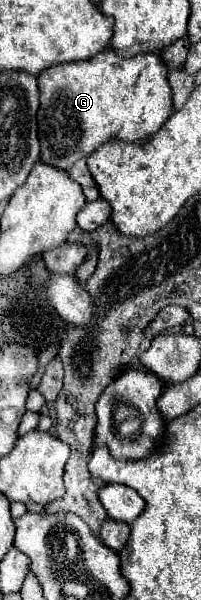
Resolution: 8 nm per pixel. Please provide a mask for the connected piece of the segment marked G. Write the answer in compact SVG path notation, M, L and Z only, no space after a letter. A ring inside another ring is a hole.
M106 48L102 52L98 52L96 56L88 58L88 60L78 60L78 62L64 62L64 64L54 64L48 66L40 76L38 76L38 88L40 88L40 110L38 110L38 138L40 138L40 146L42 146L42 154L40 160L44 164L56 166L60 170L70 170L70 166L74 166L76 160L80 158L88 158L100 144L110 142L110 140L144 140L150 134L158 132L160 126L166 122L166 118L170 118L170 114L174 112L172 106L172 88L168 86L168 66L162 64L162 58L158 54L138 54L134 58L120 58L112 48Z

